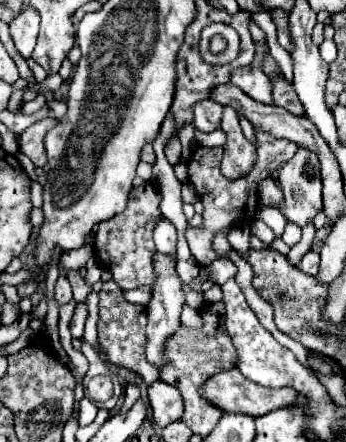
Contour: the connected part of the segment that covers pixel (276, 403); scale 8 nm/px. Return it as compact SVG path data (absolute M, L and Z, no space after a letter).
M237 368L223 370L223 372L213 374L211 378L207 378L207 382L199 388L199 394L223 412L243 412L243 414L249 414L249 416L261 416L261 414L267 414L271 410L285 408L285 406L291 406L291 404L297 402L297 392L295 390L291 390L291 388L275 390L275 388L257 386L255 382L243 378L243 374L239 374Z

